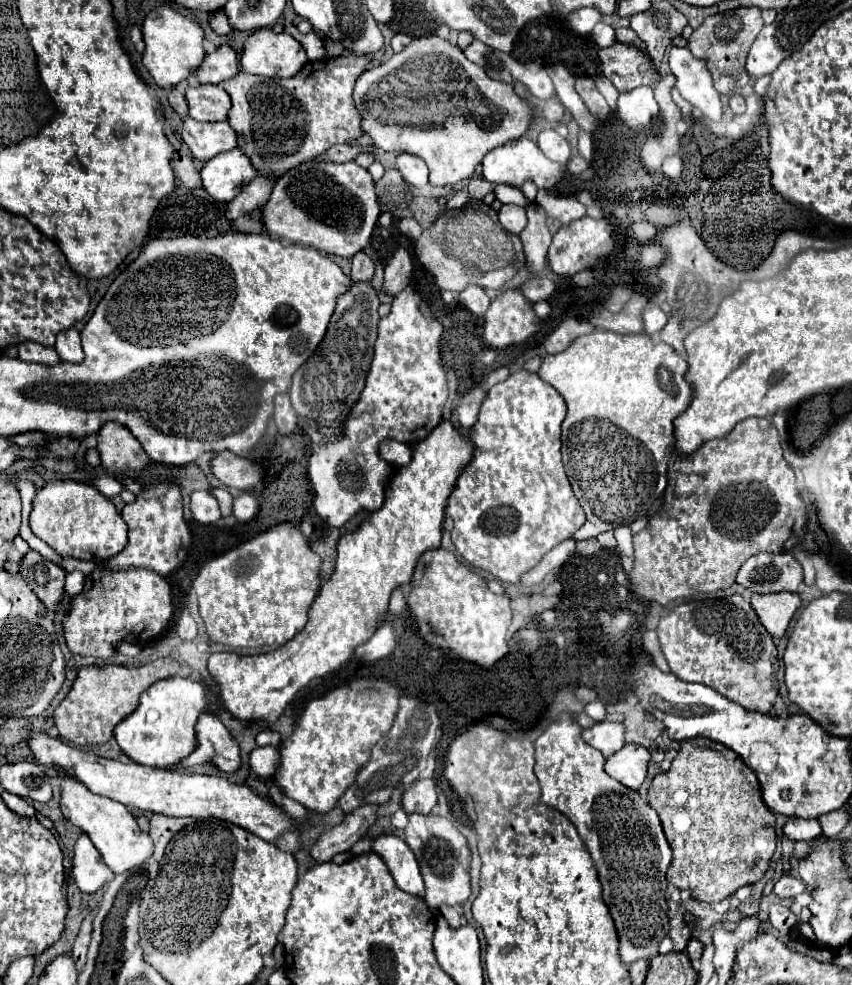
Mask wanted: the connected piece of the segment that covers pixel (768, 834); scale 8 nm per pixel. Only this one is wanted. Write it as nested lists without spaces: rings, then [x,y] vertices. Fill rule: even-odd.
[[[712,739],[682,741],[680,755],[674,759],[670,771],[654,777],[648,797],[672,847],[672,863],[666,875],[678,889],[688,889],[698,901],[716,903],[730,897],[736,889],[752,885],[764,877],[768,861],[776,849],[776,819],[762,801],[760,783],[754,771],[746,767],[732,749]]]

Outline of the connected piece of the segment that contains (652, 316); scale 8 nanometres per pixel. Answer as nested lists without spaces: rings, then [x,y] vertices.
[[[646,305],[644,311],[642,311],[642,323],[644,323],[644,333],[646,335],[652,335],[652,333],[658,333],[668,321],[668,315],[656,307],[656,305]]]

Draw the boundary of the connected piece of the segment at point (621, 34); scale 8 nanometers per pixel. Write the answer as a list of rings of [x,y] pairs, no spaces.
[[[618,28],[615,32],[617,40],[634,45],[635,47],[638,47],[642,53],[648,54],[645,43],[639,39],[631,28]]]

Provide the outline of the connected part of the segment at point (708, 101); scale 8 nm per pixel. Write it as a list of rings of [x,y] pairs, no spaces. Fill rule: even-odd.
[[[670,49],[670,69],[676,75],[676,89],[710,121],[720,121],[720,93],[712,85],[712,75],[702,59],[696,59],[688,49]]]

